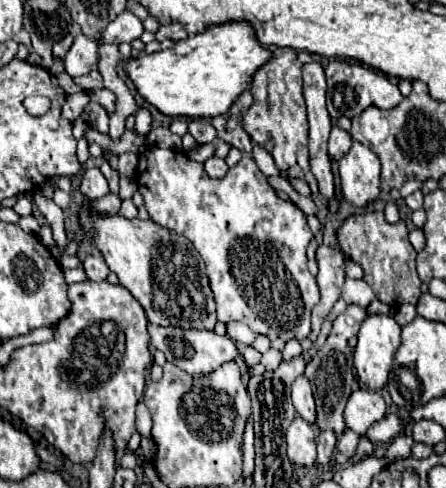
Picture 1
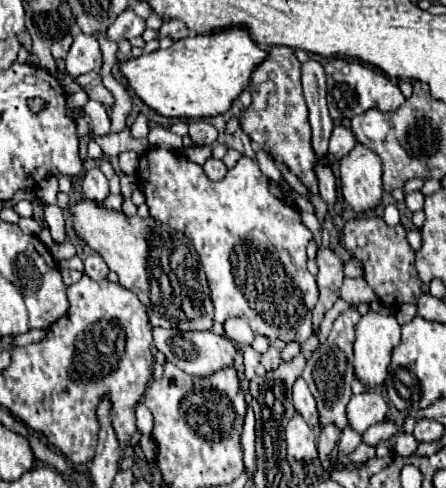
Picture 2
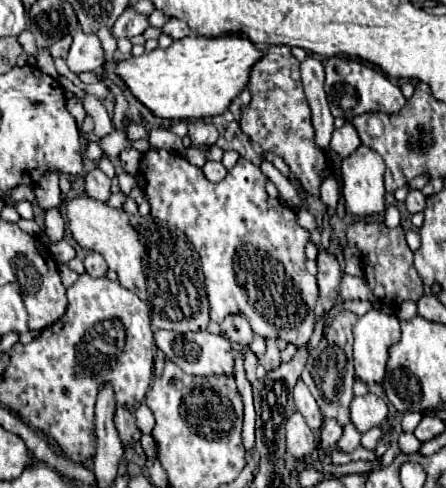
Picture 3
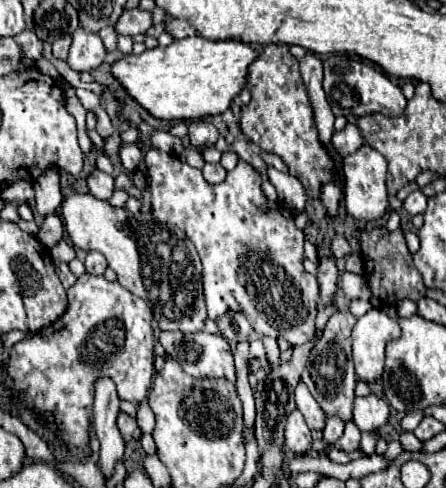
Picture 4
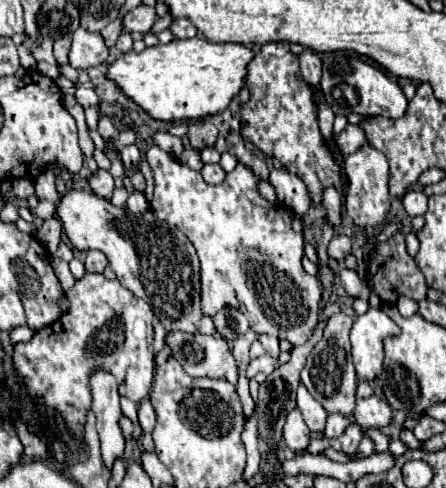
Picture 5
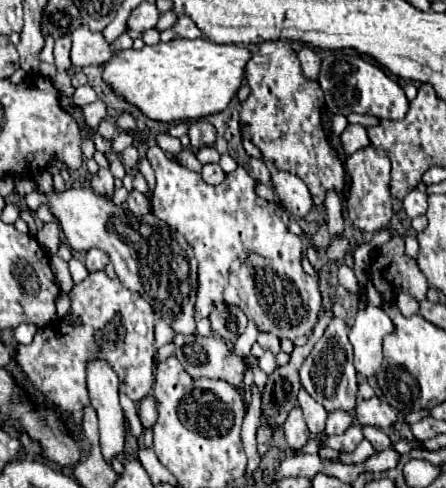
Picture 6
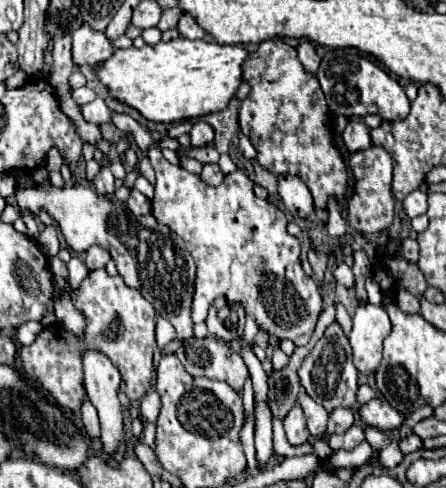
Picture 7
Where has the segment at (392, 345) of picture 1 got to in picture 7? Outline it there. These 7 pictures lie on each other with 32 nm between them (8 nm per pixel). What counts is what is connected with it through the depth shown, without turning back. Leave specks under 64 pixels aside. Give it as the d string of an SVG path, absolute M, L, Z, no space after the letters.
M360 304L348 336L354 350L354 366L362 374L374 374L382 360L382 342L392 332L390 318L382 306Z

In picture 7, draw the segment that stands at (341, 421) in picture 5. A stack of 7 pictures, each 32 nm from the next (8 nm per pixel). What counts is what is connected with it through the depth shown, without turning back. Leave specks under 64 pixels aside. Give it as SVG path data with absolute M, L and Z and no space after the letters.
M336 408L328 418L328 434L344 434L354 424L354 412L348 408Z

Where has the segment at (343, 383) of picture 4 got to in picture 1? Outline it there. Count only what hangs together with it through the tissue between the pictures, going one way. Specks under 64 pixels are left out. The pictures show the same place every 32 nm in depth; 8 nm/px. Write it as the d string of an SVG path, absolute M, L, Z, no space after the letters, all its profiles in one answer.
M350 304L346 308L344 314L340 314L334 320L334 328L326 340L326 344L318 350L318 354L312 358L312 362L306 366L306 378L312 384L314 390L314 400L316 400L316 426L320 430L324 428L332 428L332 432L336 432L336 438L342 436L344 432L344 404L348 402L350 396L350 386L352 386L352 348L350 348L350 340L356 336L356 332L360 330L360 320L364 320L366 310L362 306Z

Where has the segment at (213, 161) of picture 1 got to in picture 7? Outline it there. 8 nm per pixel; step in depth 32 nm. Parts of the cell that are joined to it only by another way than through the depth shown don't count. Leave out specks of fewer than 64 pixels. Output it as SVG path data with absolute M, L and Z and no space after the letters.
M204 164L204 170L202 170L200 178L202 178L206 184L210 184L210 186L218 186L218 184L222 182L224 174L220 172L218 164Z

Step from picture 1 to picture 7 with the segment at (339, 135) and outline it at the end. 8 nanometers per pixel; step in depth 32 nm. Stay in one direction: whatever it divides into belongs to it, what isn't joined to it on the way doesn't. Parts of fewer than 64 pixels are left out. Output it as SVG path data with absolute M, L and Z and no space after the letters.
M348 122L346 130L342 132L342 140L344 140L344 144L346 144L350 154L372 146L370 128L366 124L362 124L362 122Z

